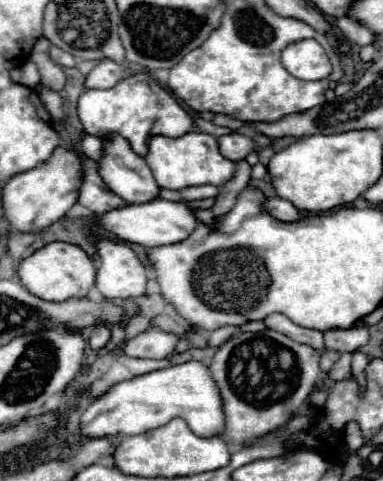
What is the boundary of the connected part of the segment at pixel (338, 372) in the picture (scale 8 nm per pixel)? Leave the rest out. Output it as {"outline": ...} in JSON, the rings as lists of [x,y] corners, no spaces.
{"outline":[[[340,354],[340,358],[336,360],[336,364],[328,370],[328,378],[330,380],[350,380],[352,378],[352,370],[350,370],[350,362],[352,362],[352,354]]]}

